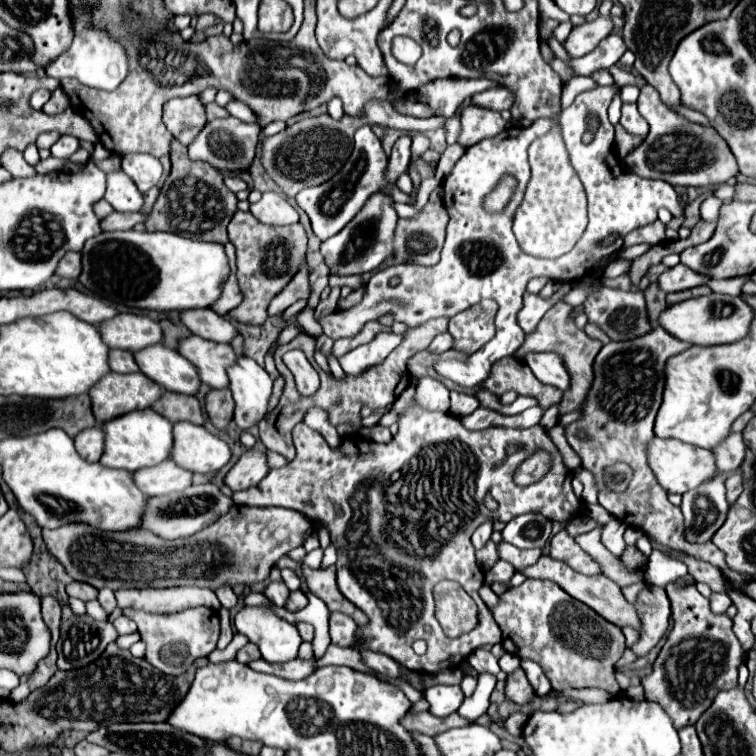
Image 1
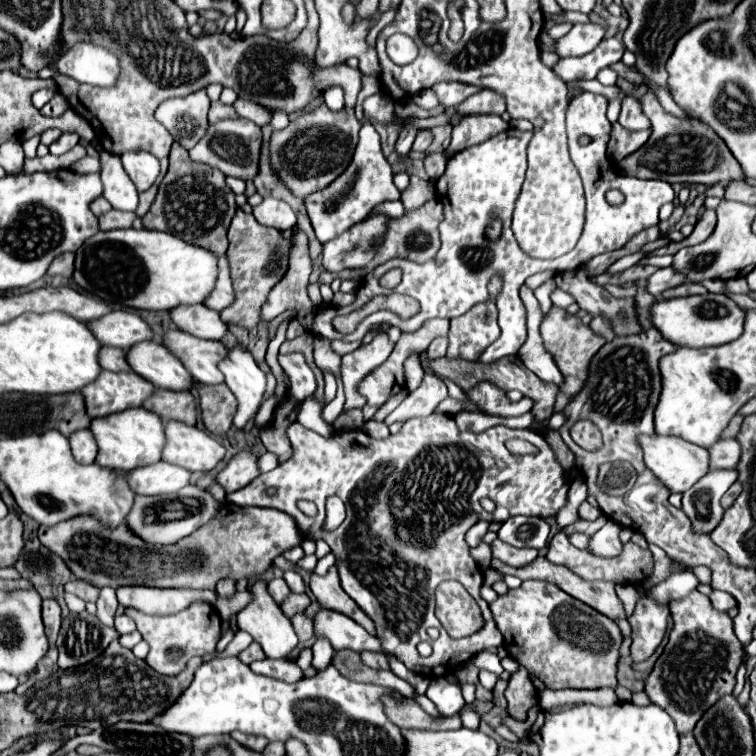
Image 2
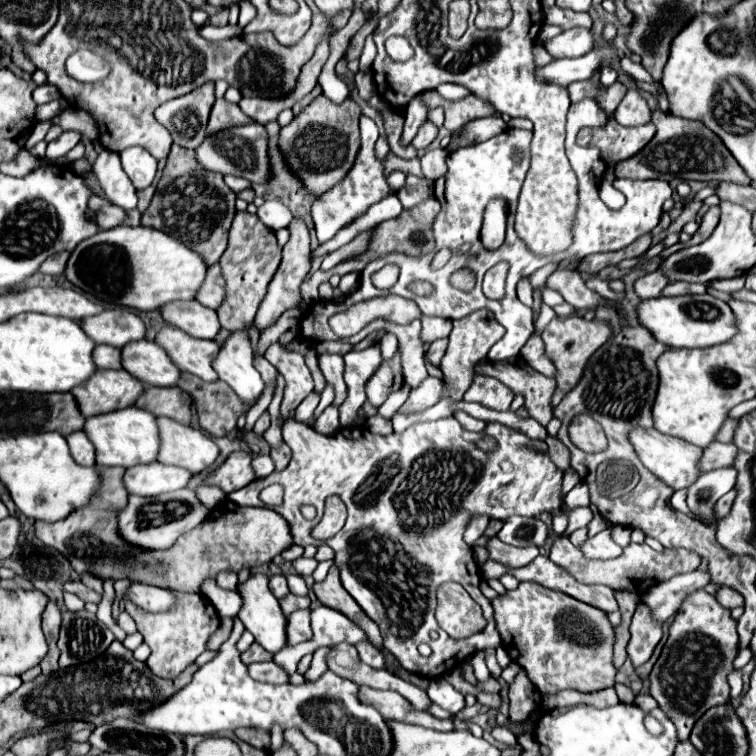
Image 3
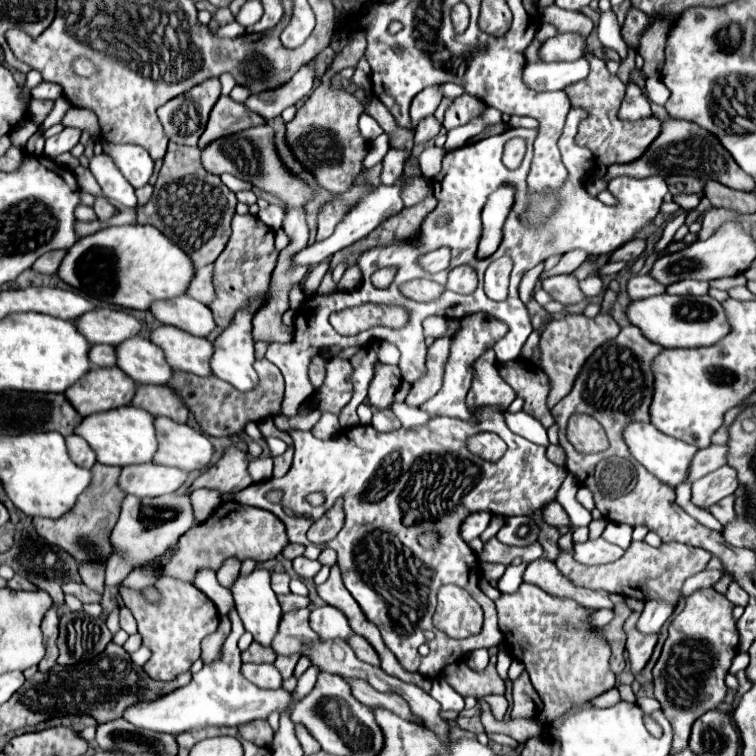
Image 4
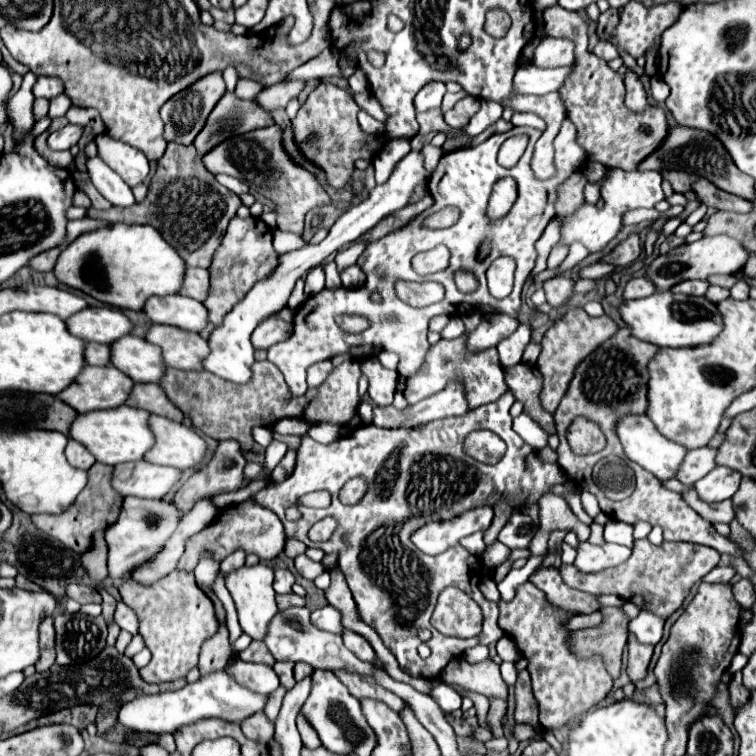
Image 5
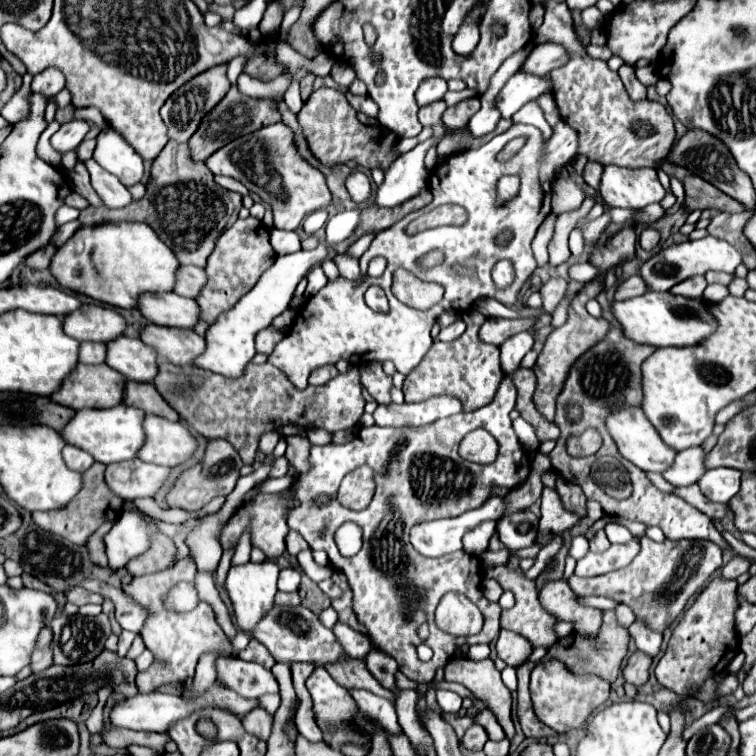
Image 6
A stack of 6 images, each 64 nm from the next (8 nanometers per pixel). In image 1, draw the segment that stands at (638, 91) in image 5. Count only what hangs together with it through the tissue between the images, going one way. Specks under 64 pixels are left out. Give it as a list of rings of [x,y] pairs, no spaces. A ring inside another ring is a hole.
[[[624,104],[622,106],[620,124],[632,136],[646,136],[648,134],[648,122],[640,116],[640,112],[636,110],[636,104]]]

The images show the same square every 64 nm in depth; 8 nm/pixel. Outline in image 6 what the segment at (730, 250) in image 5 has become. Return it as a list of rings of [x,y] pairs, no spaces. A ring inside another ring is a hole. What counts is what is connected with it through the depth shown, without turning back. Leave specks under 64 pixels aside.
[[[706,236],[702,240],[688,240],[688,242],[682,242],[682,244],[674,244],[666,250],[662,250],[660,254],[652,256],[640,270],[644,282],[648,284],[650,290],[670,290],[672,286],[692,278],[692,276],[704,276],[706,272],[710,270],[716,270],[716,272],[730,272],[734,274],[736,266],[742,264],[742,256],[740,252],[728,244],[726,240],[720,240],[720,238],[714,238],[714,236]]]

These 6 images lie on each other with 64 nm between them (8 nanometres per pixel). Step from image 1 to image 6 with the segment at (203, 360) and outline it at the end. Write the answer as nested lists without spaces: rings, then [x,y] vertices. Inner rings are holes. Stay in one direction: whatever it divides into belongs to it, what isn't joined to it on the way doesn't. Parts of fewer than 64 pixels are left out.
[[[148,324],[142,330],[142,342],[156,348],[160,360],[166,360],[176,366],[194,364],[196,356],[200,356],[206,348],[204,338],[198,336],[194,330],[170,328],[170,326],[156,326]]]

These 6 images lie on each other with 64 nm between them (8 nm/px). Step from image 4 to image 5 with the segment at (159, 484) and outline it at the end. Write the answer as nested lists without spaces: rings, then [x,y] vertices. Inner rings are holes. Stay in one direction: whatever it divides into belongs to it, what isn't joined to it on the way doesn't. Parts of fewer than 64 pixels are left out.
[[[146,460],[126,462],[114,468],[112,486],[122,496],[164,498],[180,480],[182,472],[172,466],[158,466]]]

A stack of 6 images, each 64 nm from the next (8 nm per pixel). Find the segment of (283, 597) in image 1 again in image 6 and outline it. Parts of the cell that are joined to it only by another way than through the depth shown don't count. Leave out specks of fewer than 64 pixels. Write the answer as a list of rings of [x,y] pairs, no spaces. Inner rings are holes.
[[[284,568],[280,570],[278,576],[278,590],[280,592],[294,592],[300,586],[300,572],[294,568]]]

